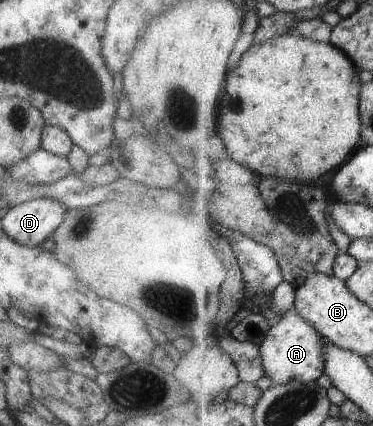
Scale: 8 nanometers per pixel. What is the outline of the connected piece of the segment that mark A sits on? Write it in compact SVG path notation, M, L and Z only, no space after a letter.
M293 306L268 331L266 340L260 345L266 375L273 381L273 384L317 381L321 375L325 374L324 349L327 344L331 342Z

